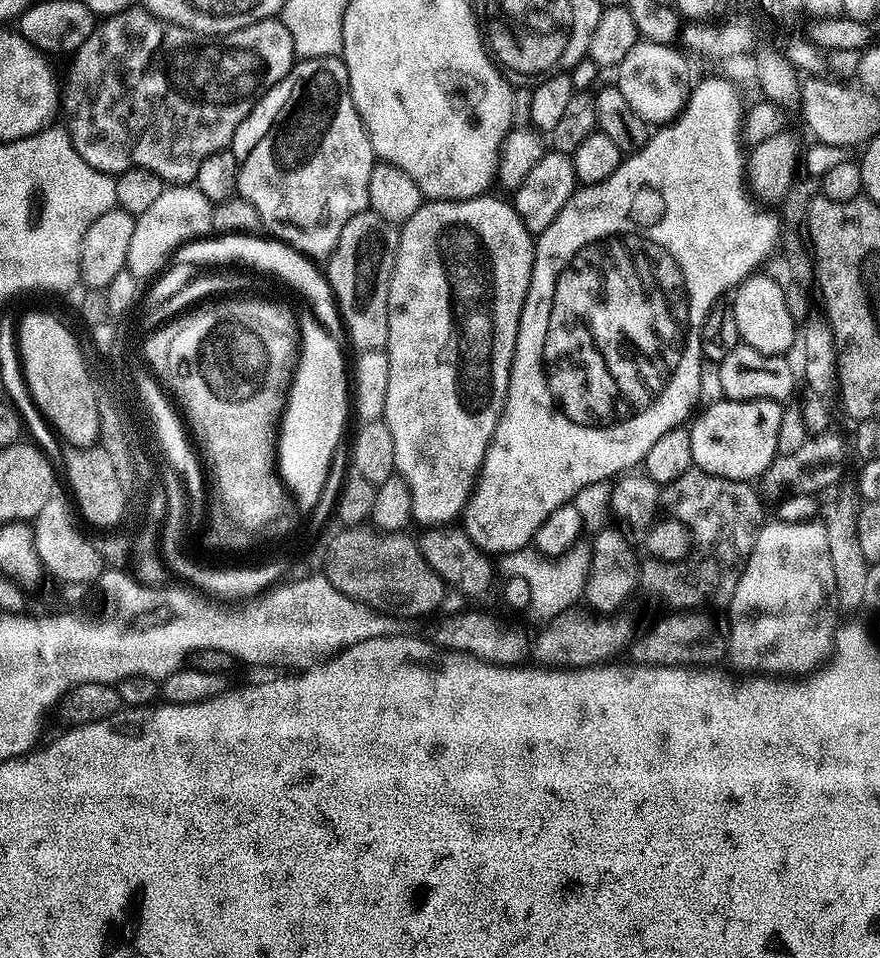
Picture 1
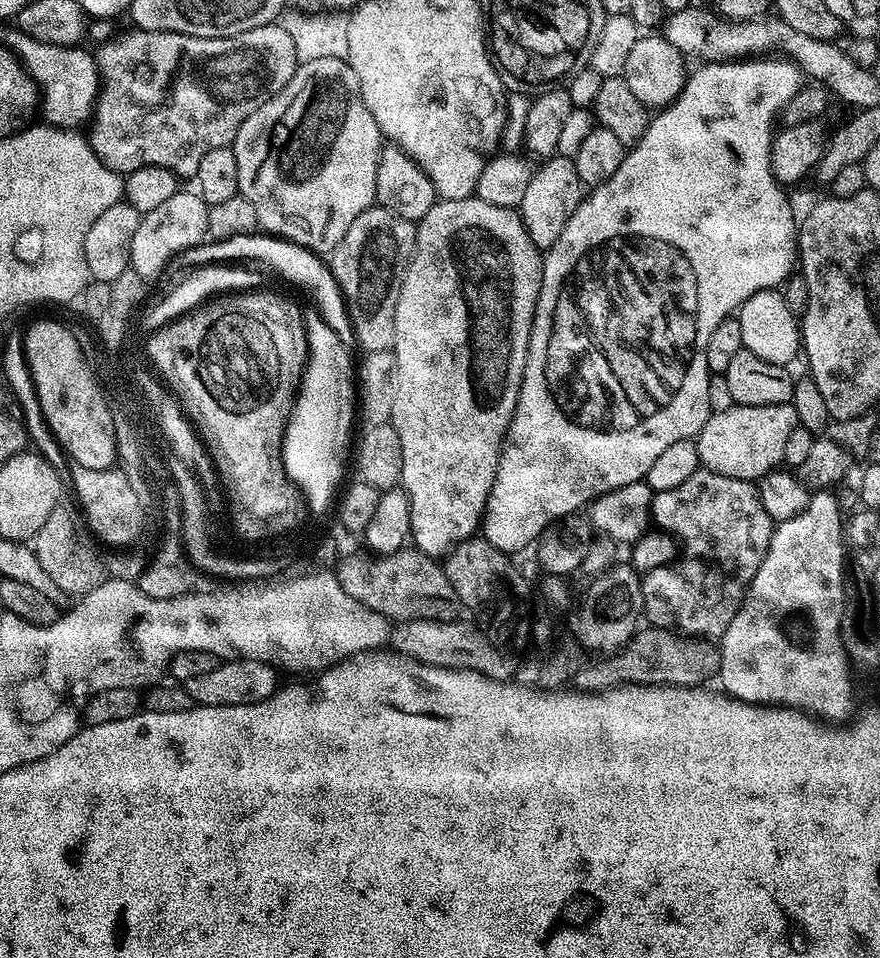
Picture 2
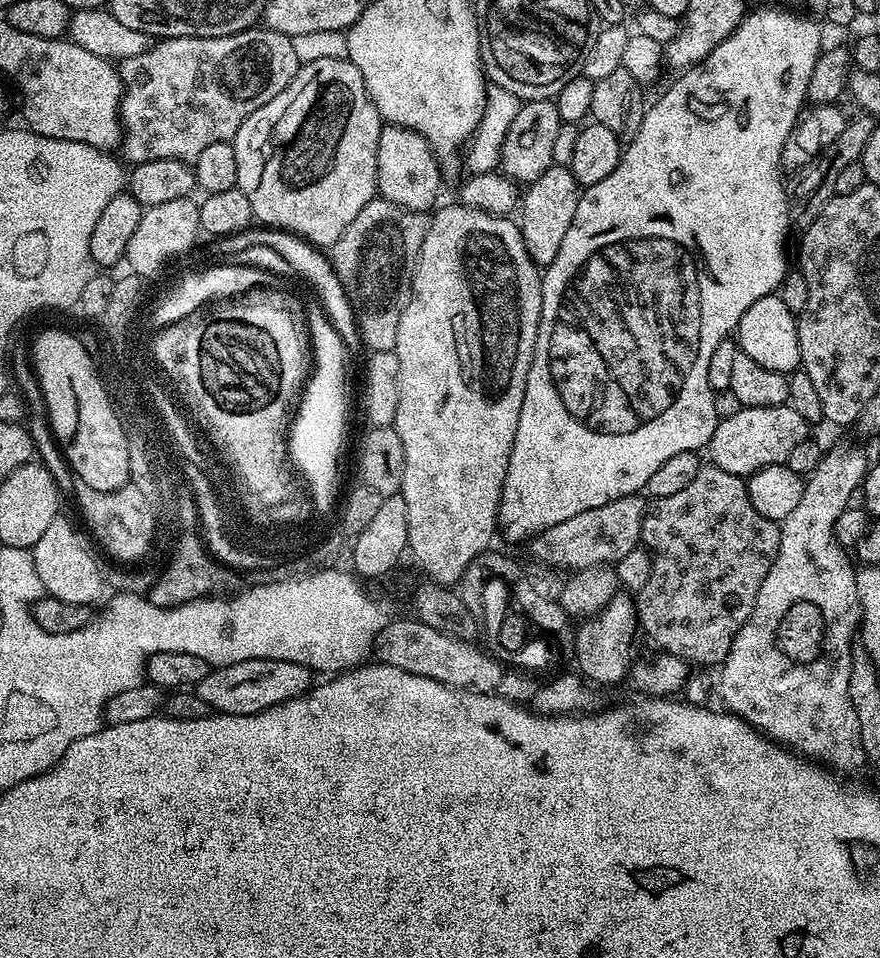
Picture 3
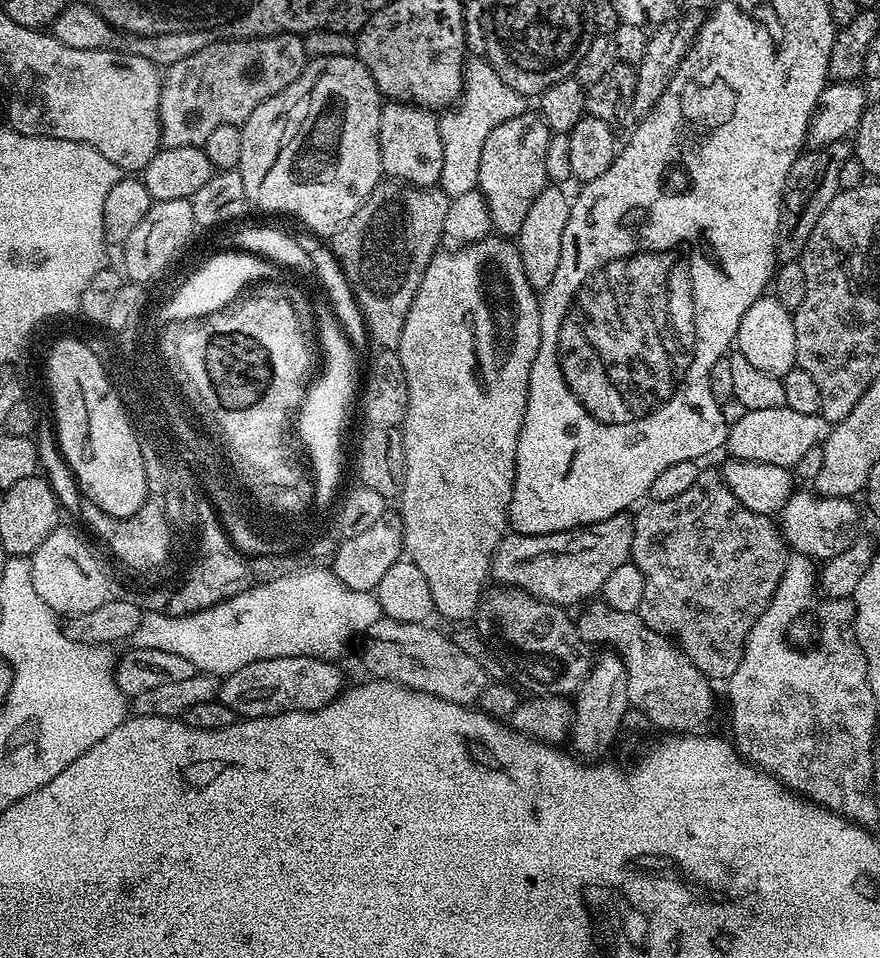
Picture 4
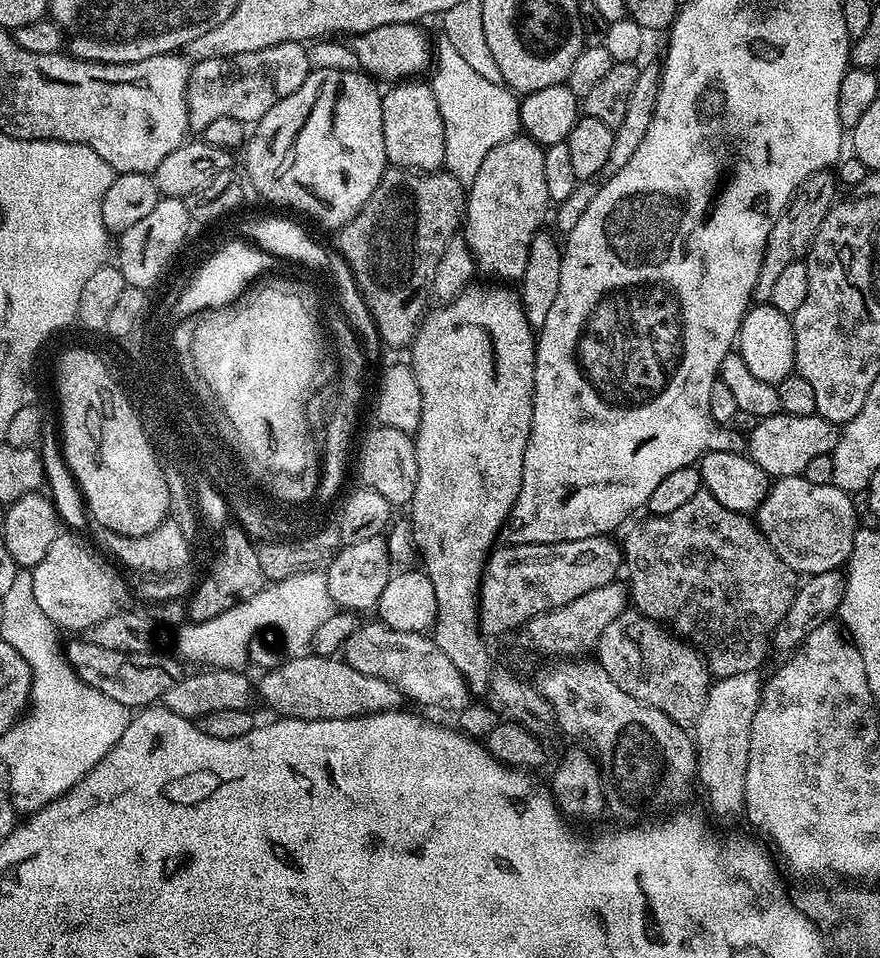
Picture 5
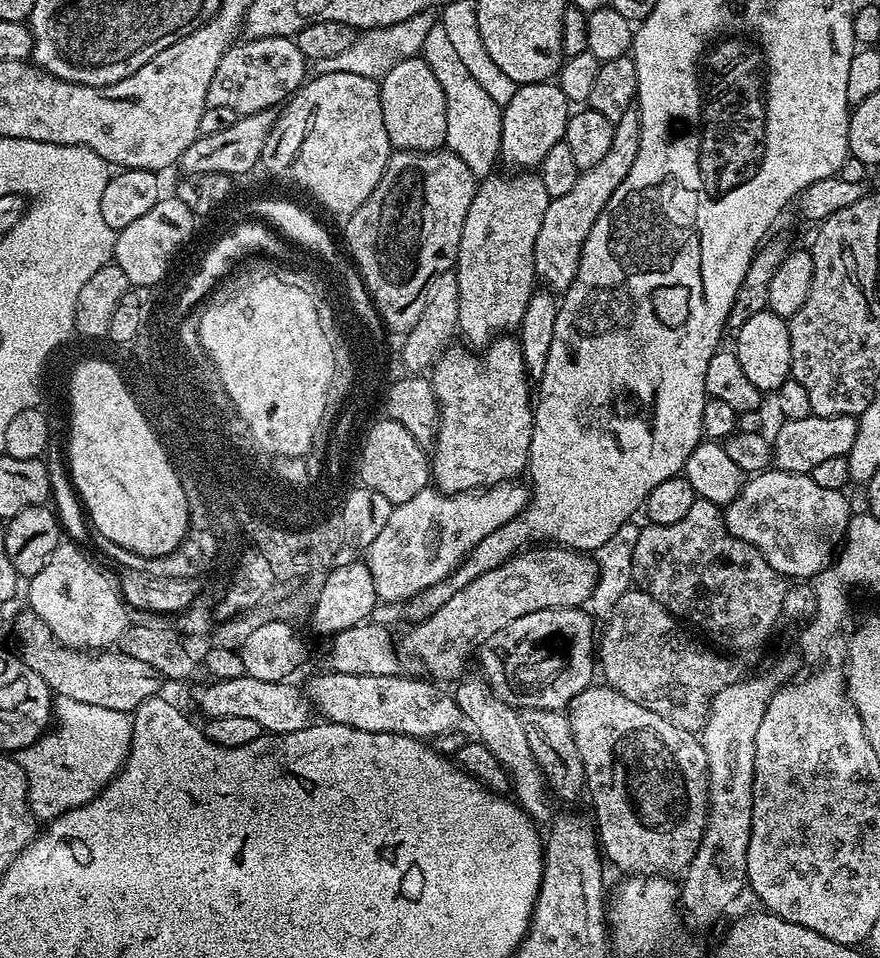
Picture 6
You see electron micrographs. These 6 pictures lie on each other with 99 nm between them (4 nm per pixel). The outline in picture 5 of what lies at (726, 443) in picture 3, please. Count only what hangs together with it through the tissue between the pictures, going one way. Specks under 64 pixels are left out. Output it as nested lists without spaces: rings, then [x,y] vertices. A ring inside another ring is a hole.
[[[777,414],[757,419],[746,436],[746,454],[770,478],[799,476],[818,454],[830,454],[836,445],[837,425],[820,416],[786,416]]]

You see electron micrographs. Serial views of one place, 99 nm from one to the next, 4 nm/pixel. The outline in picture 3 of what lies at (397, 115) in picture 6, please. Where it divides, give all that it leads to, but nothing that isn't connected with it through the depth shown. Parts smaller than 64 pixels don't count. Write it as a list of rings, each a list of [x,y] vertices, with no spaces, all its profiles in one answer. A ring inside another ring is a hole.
[[[385,123],[381,127],[378,134],[378,158],[376,159],[376,191],[379,199],[394,202],[394,206],[402,206],[408,212],[427,213],[428,208],[437,207],[436,199],[440,196],[440,171],[442,171],[442,165],[437,160],[430,142],[422,138],[422,134],[397,124]]]

